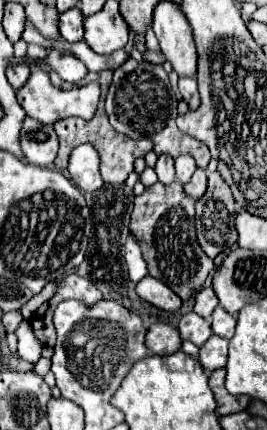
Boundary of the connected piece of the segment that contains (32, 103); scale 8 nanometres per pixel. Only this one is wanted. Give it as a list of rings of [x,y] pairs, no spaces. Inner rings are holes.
[[[32,67],[28,83],[16,93],[16,97],[18,97],[18,103],[22,105],[22,109],[26,111],[28,117],[32,117],[40,123],[46,123],[46,125],[54,125],[56,121],[66,119],[66,117],[92,119],[92,115],[96,111],[96,105],[98,105],[98,99],[100,99],[100,85],[98,83],[88,83],[88,85],[82,85],[82,87],[62,91],[62,89],[58,89],[50,83],[46,71],[42,71],[40,67]]]

